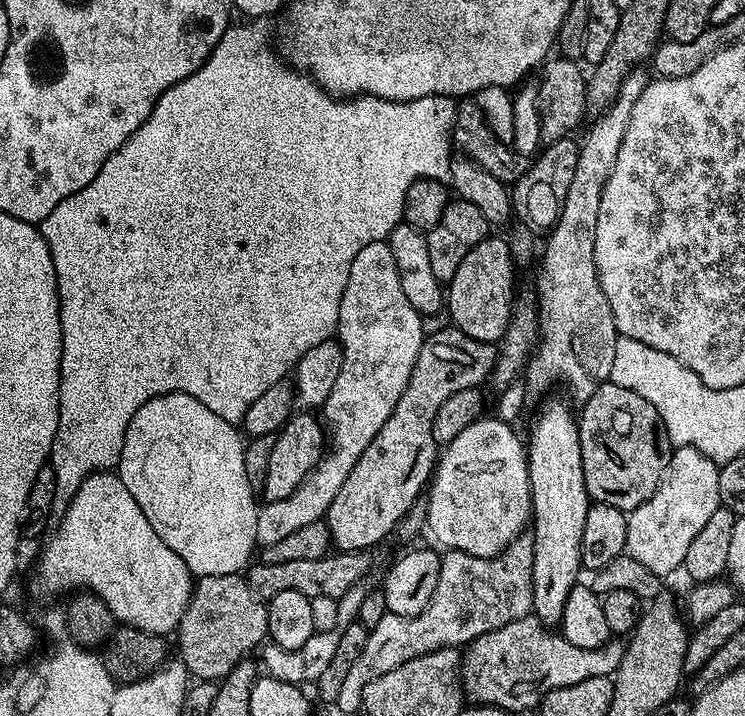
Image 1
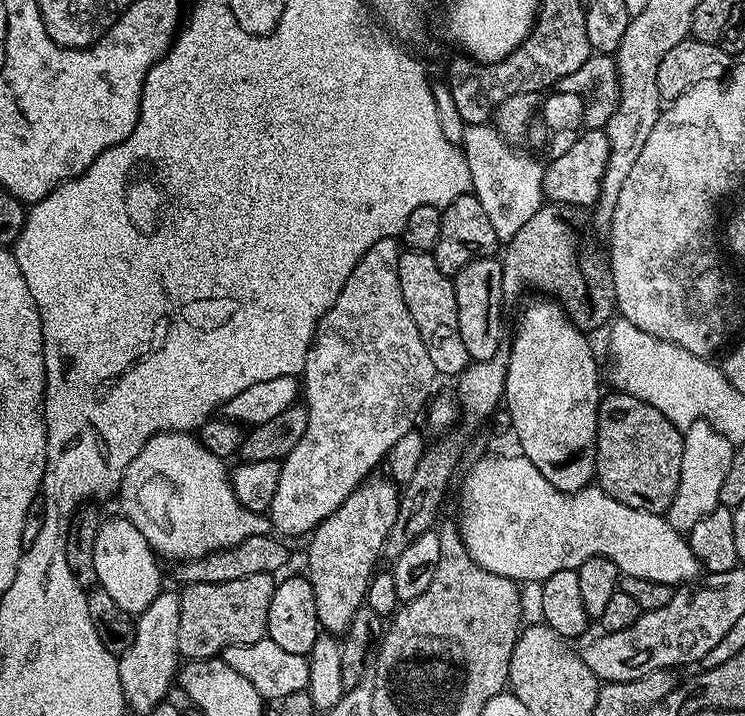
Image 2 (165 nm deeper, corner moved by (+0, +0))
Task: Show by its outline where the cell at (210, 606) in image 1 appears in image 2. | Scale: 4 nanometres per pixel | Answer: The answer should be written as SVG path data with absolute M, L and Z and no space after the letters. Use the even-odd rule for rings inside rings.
M273 573L250 574L250 578L234 578L234 582L198 582L183 585L178 614L178 650L185 661L210 660L219 657L230 646L253 644L265 639L270 614L270 598L278 583Z

